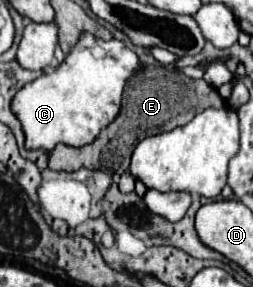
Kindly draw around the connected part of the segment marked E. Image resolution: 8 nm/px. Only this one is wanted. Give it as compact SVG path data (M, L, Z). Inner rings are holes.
M147 65L139 69L137 73L133 73L133 77L127 81L123 89L121 113L111 125L107 125L97 135L97 141L83 147L67 147L63 143L55 145L55 149L49 153L49 169L77 171L85 167L85 169L103 169L103 173L107 175L125 173L129 169L131 153L141 139L187 125L195 117L195 113L205 111L207 107L219 109L223 105L225 101L219 97L217 89L207 85L203 79L201 81L189 79L187 75L183 75L181 71L173 67L167 69L163 65L157 65L157 67Z

